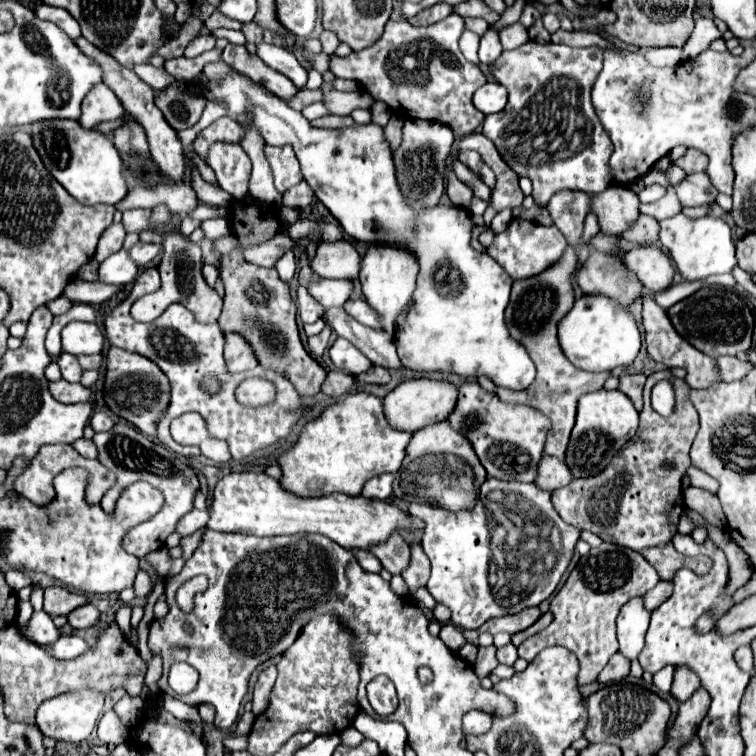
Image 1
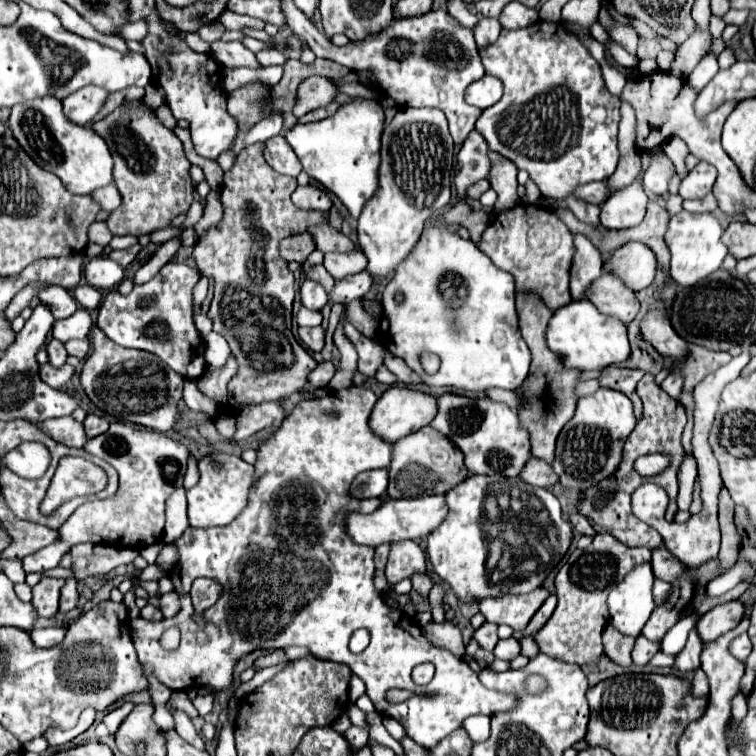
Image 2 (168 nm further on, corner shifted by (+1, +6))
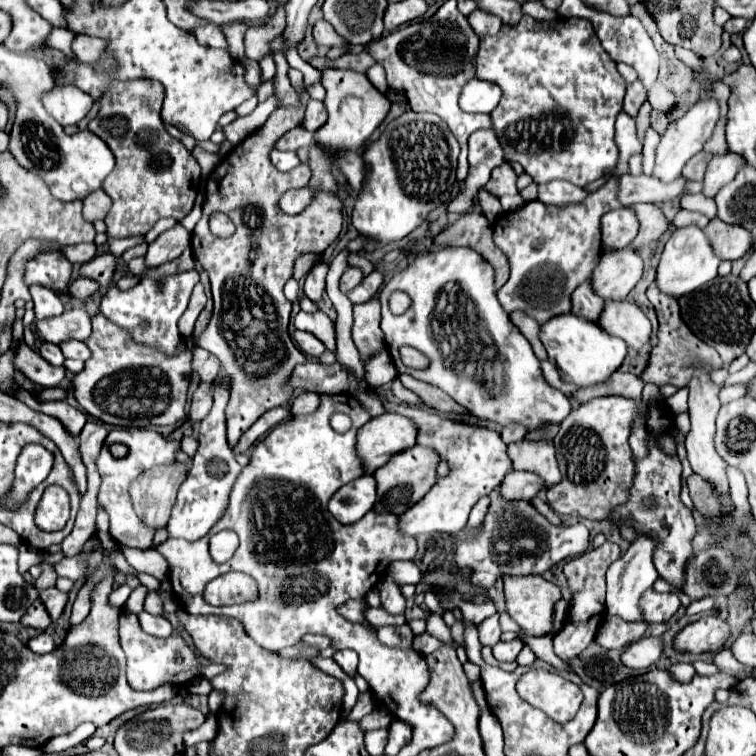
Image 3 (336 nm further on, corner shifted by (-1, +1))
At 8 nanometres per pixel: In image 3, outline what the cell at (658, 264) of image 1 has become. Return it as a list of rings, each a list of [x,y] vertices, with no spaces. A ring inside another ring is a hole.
[[[629,247],[601,255],[593,271],[593,289],[603,299],[625,299],[643,277],[643,259]]]

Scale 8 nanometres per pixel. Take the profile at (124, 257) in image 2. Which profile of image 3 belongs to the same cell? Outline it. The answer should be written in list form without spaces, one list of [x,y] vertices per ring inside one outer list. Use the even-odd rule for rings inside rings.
[[[105,253],[105,255],[97,255],[93,261],[81,265],[79,275],[85,275],[85,277],[99,281],[103,285],[103,291],[105,291],[113,283],[115,269],[117,269],[117,257],[111,253]]]

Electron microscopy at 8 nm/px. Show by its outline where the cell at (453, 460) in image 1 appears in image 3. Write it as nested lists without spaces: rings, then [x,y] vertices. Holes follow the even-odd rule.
[[[415,445],[393,455],[385,467],[379,467],[373,473],[377,479],[377,503],[373,509],[389,511],[393,515],[405,513],[413,503],[423,499],[423,495],[437,483],[437,467],[441,461],[441,455],[435,455],[435,451],[425,445]]]

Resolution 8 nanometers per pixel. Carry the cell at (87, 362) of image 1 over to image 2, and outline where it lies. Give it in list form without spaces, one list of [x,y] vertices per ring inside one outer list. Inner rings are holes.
[[[69,340],[69,342],[65,342],[65,348],[67,348],[67,354],[83,360],[83,358],[87,358],[91,346],[89,346],[87,340]]]

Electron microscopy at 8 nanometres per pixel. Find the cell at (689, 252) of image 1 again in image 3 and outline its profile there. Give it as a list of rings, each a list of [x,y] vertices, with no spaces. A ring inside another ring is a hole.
[[[697,225],[675,229],[665,243],[665,249],[663,249],[663,255],[661,255],[661,261],[657,267],[657,285],[661,291],[665,291],[673,297],[687,295],[687,293],[699,289],[701,285],[705,285],[707,281],[715,279],[719,263],[721,263],[721,259],[715,255],[703,229],[699,229]]]

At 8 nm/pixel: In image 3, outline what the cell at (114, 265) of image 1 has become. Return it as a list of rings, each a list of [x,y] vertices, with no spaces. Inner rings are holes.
[[[77,277],[71,287],[69,287],[69,295],[75,299],[87,299],[93,293],[97,293],[101,289],[101,285],[93,279],[85,279],[85,277]]]

